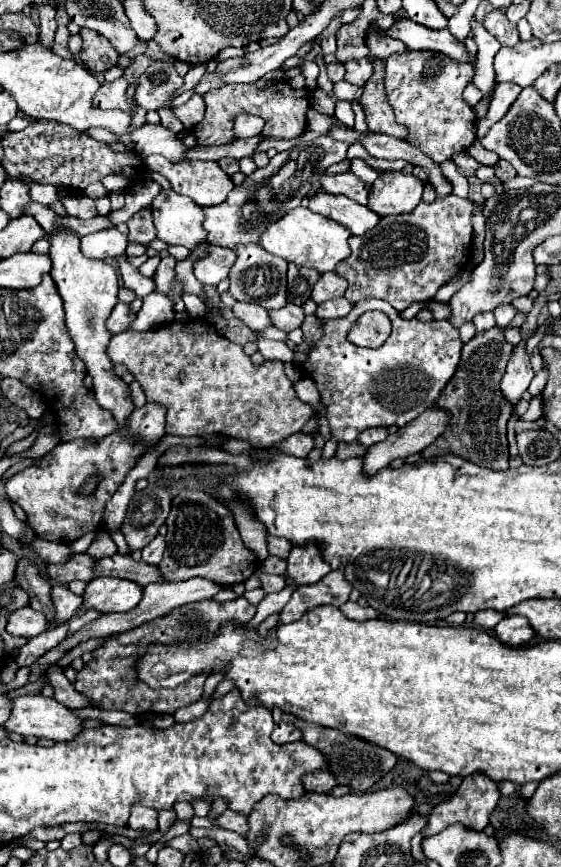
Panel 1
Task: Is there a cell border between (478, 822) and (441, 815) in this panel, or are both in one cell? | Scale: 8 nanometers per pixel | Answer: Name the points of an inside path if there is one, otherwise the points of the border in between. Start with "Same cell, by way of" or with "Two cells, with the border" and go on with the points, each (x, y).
Same cell, by way of (460, 817)

